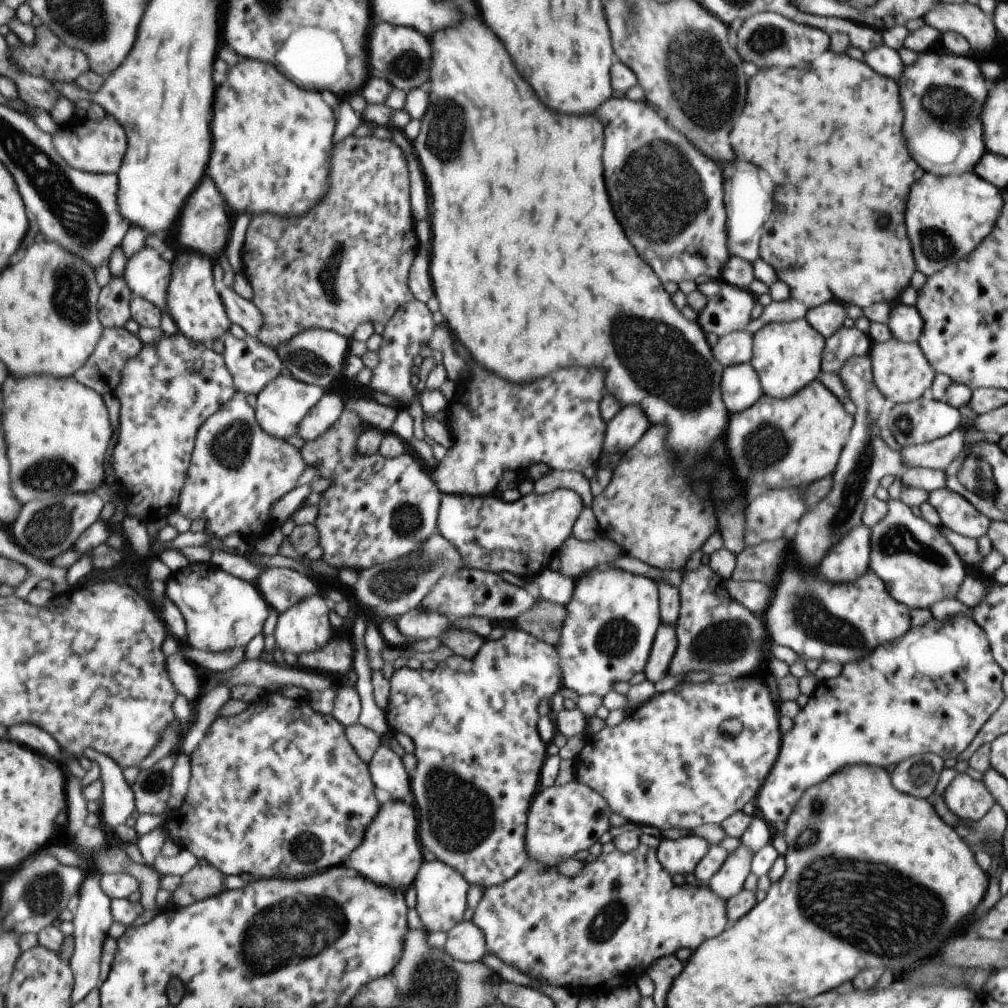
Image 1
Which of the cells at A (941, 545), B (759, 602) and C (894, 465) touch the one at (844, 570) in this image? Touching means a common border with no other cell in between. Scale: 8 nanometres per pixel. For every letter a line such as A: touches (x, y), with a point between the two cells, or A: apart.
A: touches (870, 549)
B: apart
C: touches (835, 543)

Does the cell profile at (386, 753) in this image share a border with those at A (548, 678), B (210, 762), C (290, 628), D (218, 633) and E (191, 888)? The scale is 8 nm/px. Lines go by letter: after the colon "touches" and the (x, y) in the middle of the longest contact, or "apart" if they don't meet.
A: touches (410, 787)
B: touches (371, 777)
C: apart
D: apart
E: apart

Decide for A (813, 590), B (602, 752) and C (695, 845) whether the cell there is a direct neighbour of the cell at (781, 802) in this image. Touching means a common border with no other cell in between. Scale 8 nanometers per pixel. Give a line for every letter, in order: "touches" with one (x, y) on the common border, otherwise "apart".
A: touches (878, 647)
B: touches (772, 765)
C: apart

